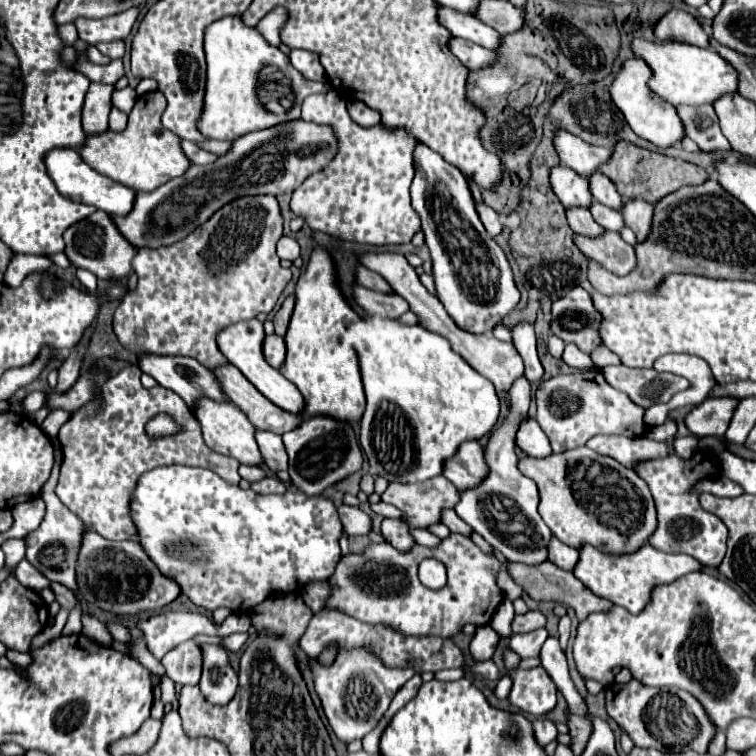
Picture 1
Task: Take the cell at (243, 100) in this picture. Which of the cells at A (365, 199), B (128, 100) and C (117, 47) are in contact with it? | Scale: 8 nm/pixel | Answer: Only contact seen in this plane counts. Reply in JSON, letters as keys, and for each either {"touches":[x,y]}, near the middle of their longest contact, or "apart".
{"A":{"touches":[308,96]},"B":"apart","C":"apart"}

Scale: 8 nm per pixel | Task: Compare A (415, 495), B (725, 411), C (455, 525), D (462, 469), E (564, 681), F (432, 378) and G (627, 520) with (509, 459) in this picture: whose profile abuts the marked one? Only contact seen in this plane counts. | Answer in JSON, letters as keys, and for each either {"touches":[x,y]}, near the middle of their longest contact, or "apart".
{"A":{"touches":[459,498]},"B":"apart","C":{"touches":[462,520]},"D":{"touches":[484,476]},"E":"apart","F":{"touches":[490,431]},"G":{"touches":[538,496]}}

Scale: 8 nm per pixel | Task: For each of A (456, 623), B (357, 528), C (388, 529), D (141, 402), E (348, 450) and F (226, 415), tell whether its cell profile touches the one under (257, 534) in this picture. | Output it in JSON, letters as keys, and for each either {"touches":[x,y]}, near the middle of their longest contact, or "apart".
{"A":{"touches":[334,570]},"B":{"touches":[340,520]},"C":"apart","D":{"touches":[170,464]},"E":{"touches":[303,490]},"F":"apart"}

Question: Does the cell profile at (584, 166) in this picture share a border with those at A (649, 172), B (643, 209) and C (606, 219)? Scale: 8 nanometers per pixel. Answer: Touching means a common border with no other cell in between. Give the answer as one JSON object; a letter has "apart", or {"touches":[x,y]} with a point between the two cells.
{"A":{"touches":[606,160]},"B":"apart","C":"apart"}

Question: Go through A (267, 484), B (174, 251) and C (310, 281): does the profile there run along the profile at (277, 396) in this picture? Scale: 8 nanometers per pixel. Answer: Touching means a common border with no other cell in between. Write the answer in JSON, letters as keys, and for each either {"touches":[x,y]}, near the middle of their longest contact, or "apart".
{"A":"apart","B":{"touches":[224,328]},"C":{"touches":[295,386]}}

